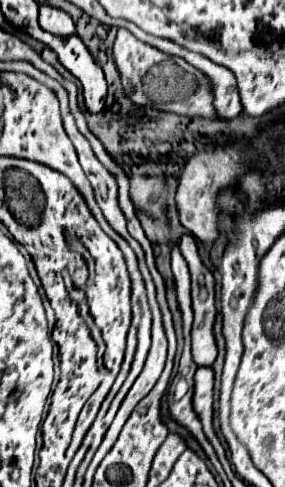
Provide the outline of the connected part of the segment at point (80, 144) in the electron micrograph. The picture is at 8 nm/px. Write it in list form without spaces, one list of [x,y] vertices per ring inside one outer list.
[[[61,109],[61,117],[63,117],[63,121],[65,121],[65,131],[67,131],[69,139],[71,139],[73,145],[75,145],[75,151],[79,153],[79,163],[83,163],[83,155],[93,155],[93,149],[91,149],[89,141],[79,133],[71,111],[69,111],[69,109]]]

